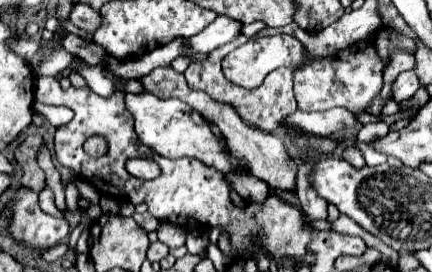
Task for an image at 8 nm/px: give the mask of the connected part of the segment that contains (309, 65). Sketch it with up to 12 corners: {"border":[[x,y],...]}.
{"border":[[381,26],[329,58],[289,34],[255,38],[223,60],[257,88],[293,68],[299,110],[365,112],[397,50],[415,40]]}

